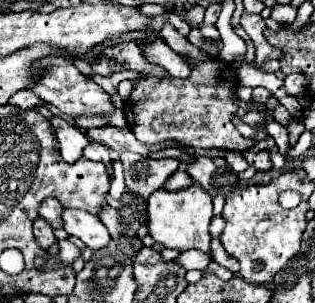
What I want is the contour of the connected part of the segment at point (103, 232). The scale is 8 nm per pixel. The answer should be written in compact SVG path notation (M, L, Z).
M63 209L63 229L81 239L89 249L97 251L109 243L109 231L107 227L99 221L97 215L83 211L83 209Z

